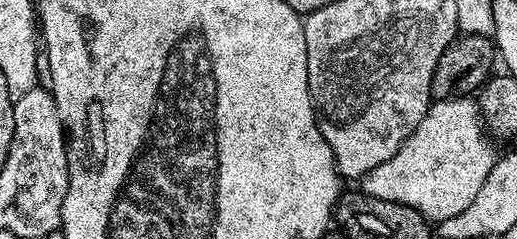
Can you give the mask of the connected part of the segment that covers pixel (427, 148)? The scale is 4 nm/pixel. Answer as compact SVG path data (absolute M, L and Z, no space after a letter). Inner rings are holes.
M475 98L435 100L428 107L426 117L418 121L418 129L406 137L398 153L394 153L390 161L382 161L378 169L370 169L370 173L364 176L363 194L378 197L382 201L394 201L398 205L410 205L410 209L418 209L418 213L429 221L455 221L462 209L470 209L470 201L478 197L486 177L490 177L490 169L494 169L498 158L495 145L486 134L484 120L480 118L480 105Z

